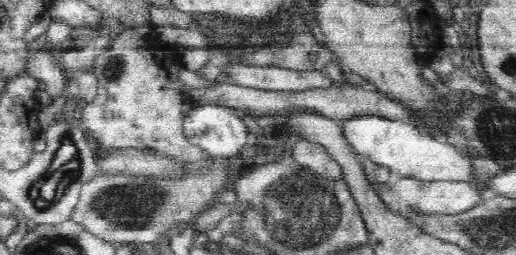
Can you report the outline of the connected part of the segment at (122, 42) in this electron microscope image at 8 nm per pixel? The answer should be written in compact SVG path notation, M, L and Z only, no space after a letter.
M126 29L117 34L104 53L96 57L94 66L90 69L96 75L98 82L96 97L82 109L74 111L74 118L81 120L81 126L86 130L87 135L92 135L95 141L107 148L147 149L186 164L213 159L201 148L201 145L188 141L183 132L185 115L182 112L182 105L190 100L186 91L187 85L179 75L184 68L181 54L175 46L150 39L136 30Z

